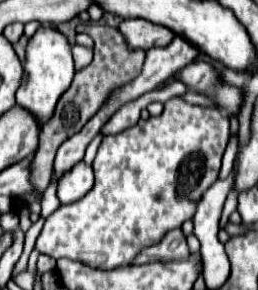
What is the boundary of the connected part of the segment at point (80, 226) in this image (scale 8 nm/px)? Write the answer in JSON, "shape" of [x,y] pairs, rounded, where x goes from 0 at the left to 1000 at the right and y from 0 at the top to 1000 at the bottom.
{"shape":[[[671,331],[640,352],[616,400],[539,414],[523,434],[461,462],[407,469],[360,552],[368,641],[291,703],[229,710],[182,759],[143,814],[143,862],[213,897],[275,890],[360,924],[438,931],[492,917],[547,855],[578,855],[640,814],[640,800],[694,786],[748,745],[787,662],[841,621],[857,545],[888,490],[888,407],[818,366],[764,366]]]}

